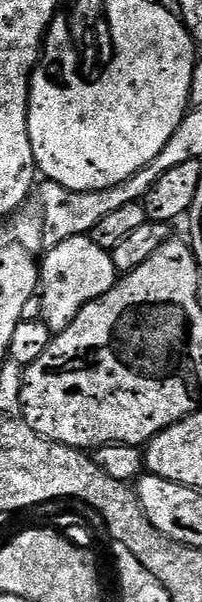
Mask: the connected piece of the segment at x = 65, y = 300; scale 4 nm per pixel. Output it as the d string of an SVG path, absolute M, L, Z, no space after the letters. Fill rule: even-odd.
M92 236L72 237L63 239L63 243L52 246L49 253L39 261L39 296L41 299L41 321L47 323L47 327L53 334L62 333L95 299L107 295L111 287L117 284L119 274L113 254L108 249L99 247Z

